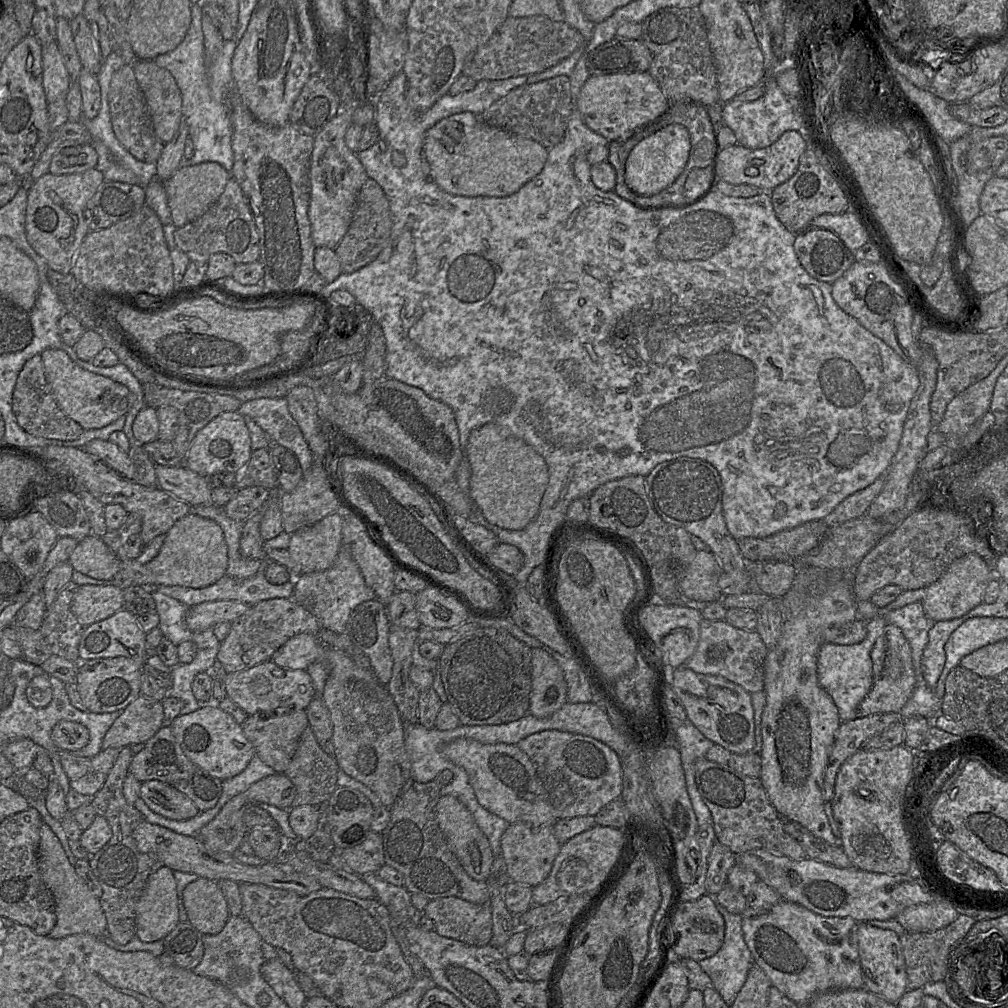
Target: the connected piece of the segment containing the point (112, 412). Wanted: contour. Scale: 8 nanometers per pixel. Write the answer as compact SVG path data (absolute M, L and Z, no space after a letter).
M46 349L41 353L44 374L60 409L84 430L103 428L126 415L136 401L127 386L108 377L78 366L61 349Z

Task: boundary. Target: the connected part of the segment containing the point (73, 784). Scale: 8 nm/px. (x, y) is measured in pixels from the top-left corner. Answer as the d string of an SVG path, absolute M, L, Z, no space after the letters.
M110 747L101 750L90 759L89 769L83 777L70 780L70 789L93 797L104 785L121 749Z

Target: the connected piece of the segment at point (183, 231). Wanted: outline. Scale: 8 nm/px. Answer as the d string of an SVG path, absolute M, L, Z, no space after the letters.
M231 177L219 197L219 199L198 219L179 227L174 232L176 247L182 250L191 261L207 263L211 255L215 253L226 253L232 256L237 264L259 261L260 247L259 234L254 222L253 215L247 205L245 196L237 180Z

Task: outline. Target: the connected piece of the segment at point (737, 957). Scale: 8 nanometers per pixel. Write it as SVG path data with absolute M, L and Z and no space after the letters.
M717 902L716 908L723 916L725 922L723 944L716 954L699 961L699 964L701 969L710 977L715 990L721 995L726 1004L731 1006L746 981L749 969L755 963L744 941L742 932L742 915L730 913Z

